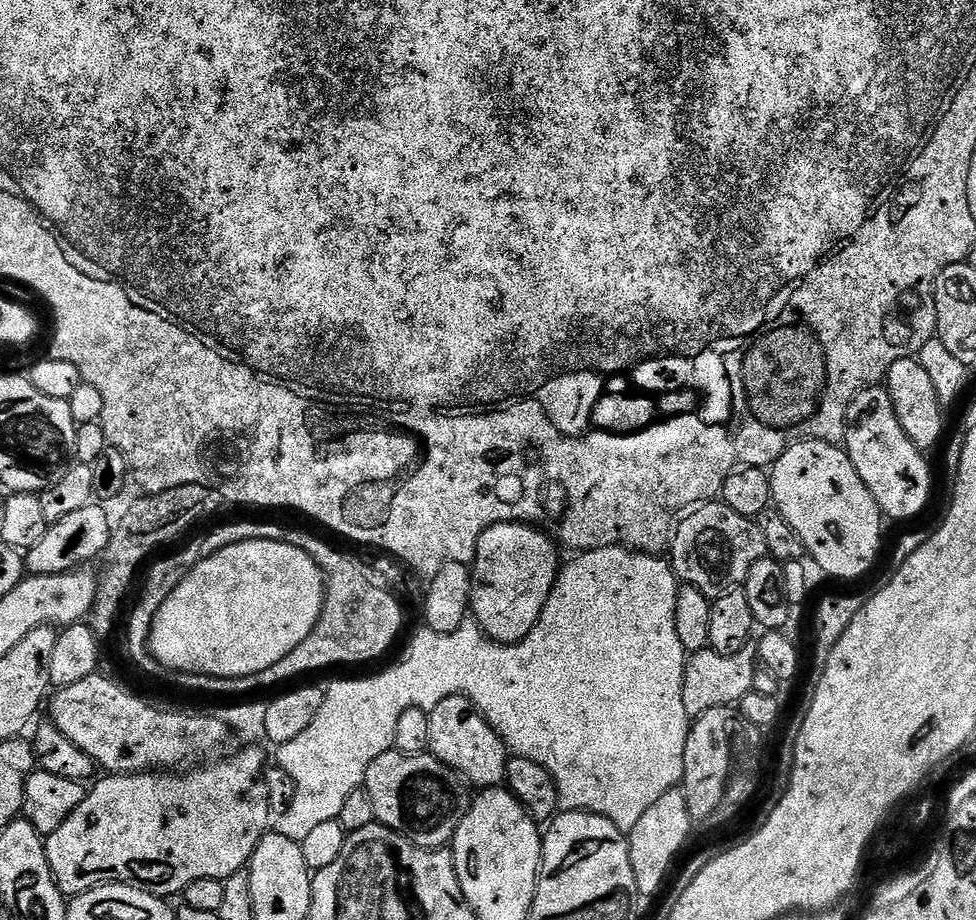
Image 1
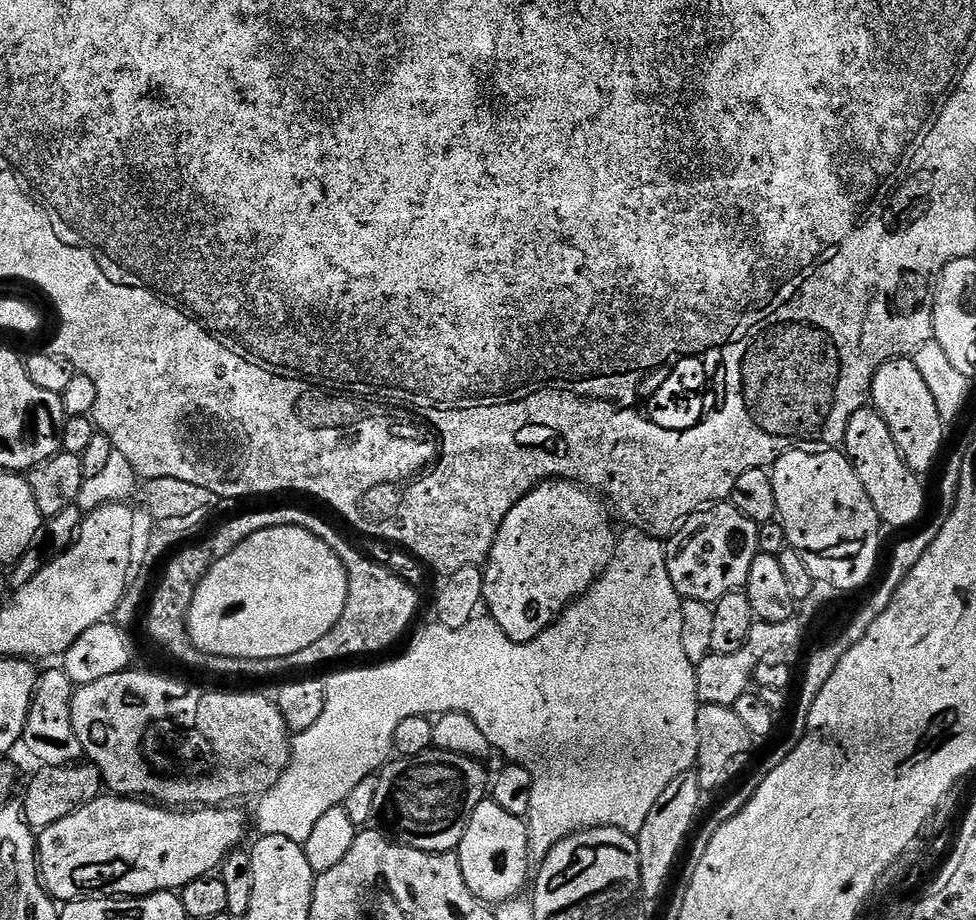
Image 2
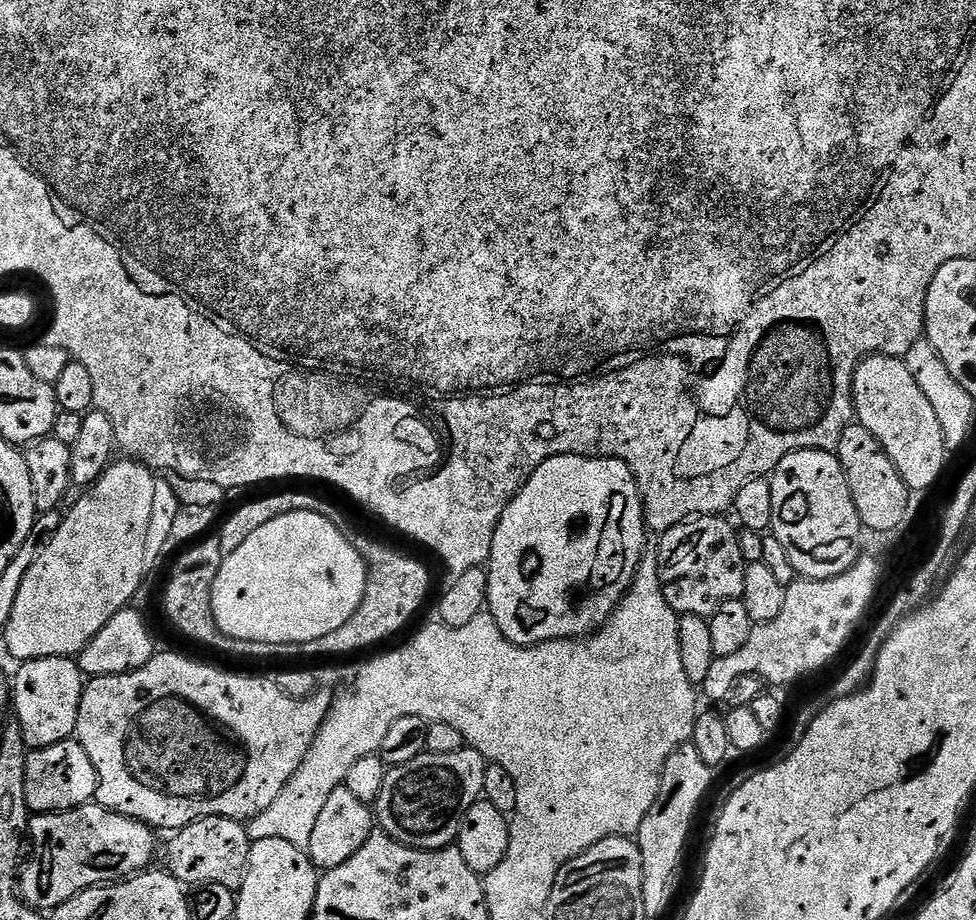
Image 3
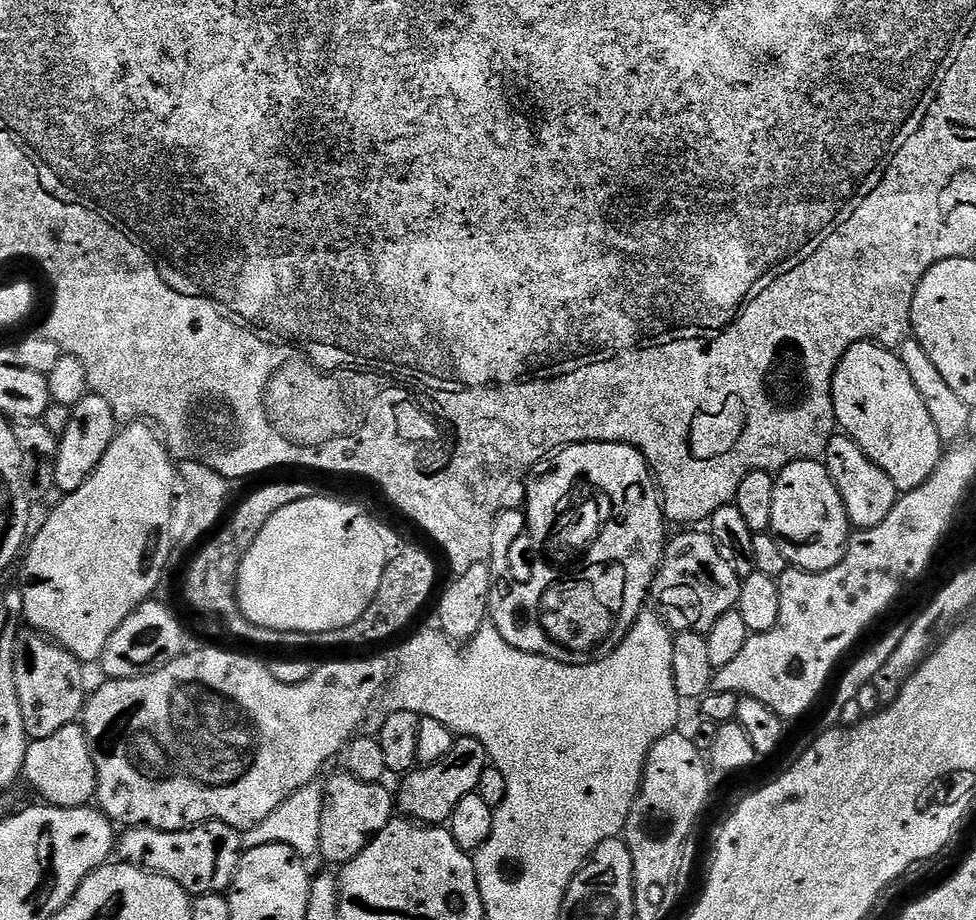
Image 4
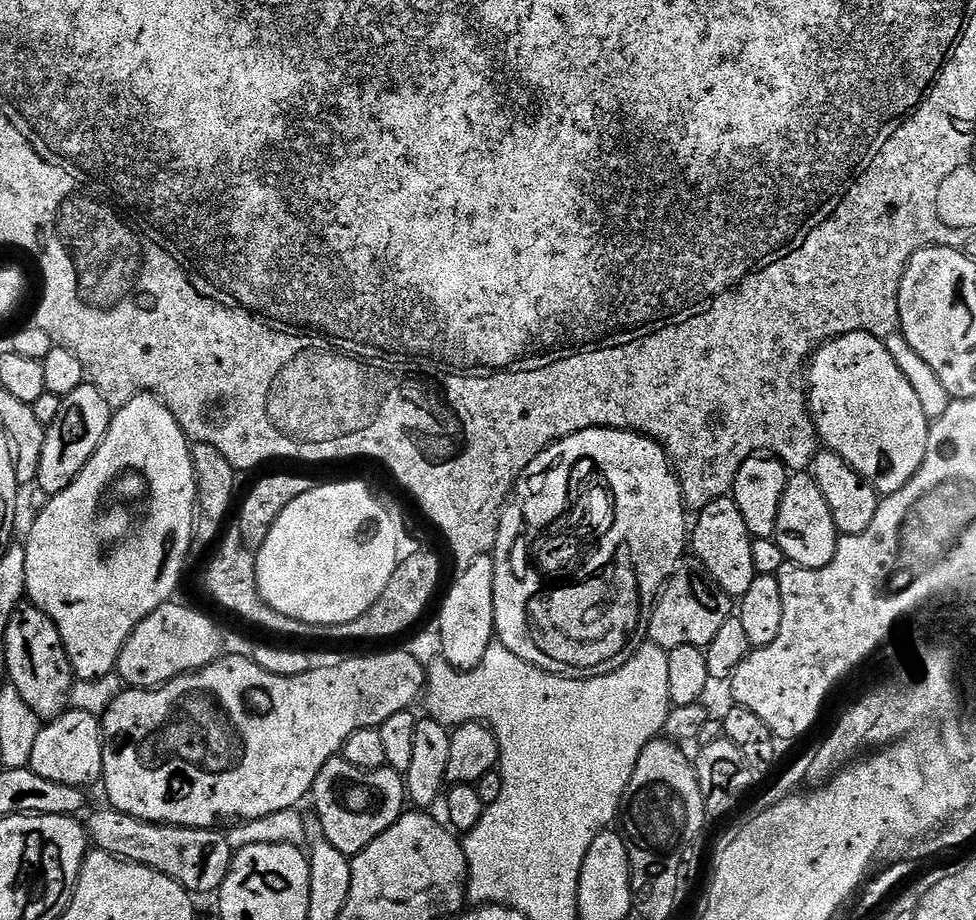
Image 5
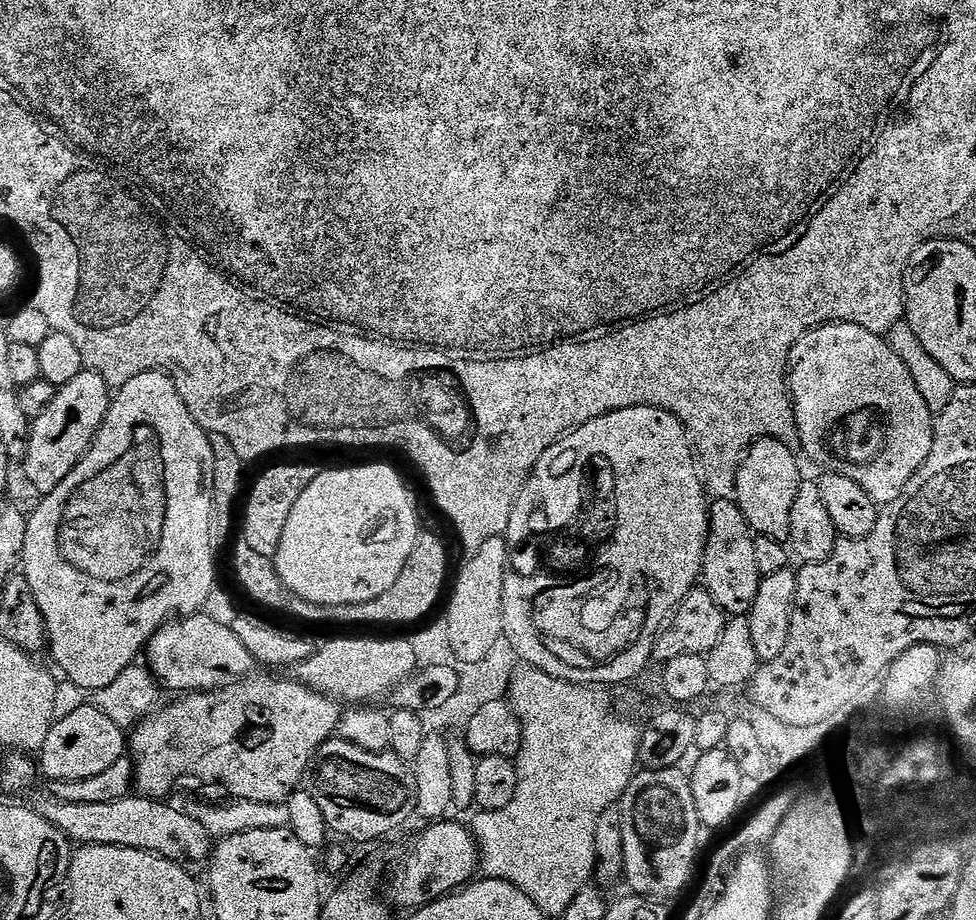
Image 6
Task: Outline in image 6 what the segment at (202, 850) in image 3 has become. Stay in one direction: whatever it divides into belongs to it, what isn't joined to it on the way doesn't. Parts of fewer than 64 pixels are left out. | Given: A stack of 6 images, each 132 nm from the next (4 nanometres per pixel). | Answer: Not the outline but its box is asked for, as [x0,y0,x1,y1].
[38,794,214,870]

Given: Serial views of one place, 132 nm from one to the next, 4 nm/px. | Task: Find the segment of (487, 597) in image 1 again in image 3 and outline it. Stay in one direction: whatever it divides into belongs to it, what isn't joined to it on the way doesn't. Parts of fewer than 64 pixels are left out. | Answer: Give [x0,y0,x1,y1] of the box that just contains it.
[486,456,646,646]

